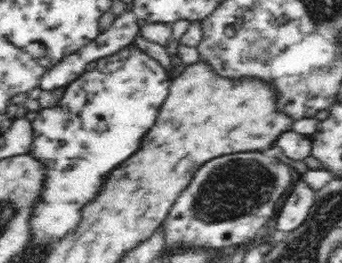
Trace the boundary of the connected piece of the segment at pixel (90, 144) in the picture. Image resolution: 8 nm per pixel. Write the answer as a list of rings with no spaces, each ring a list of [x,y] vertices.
[[[124,47],[115,54],[97,61],[96,67],[85,71],[66,87],[63,99],[56,106],[44,108],[33,121],[35,141],[30,150],[48,164],[48,187],[38,203],[32,233],[36,239],[52,241],[58,233],[66,233],[78,217],[78,205],[90,199],[98,177],[114,165],[130,157],[138,149],[142,133],[150,129],[158,105],[168,95],[169,70],[158,60],[136,47]]]

